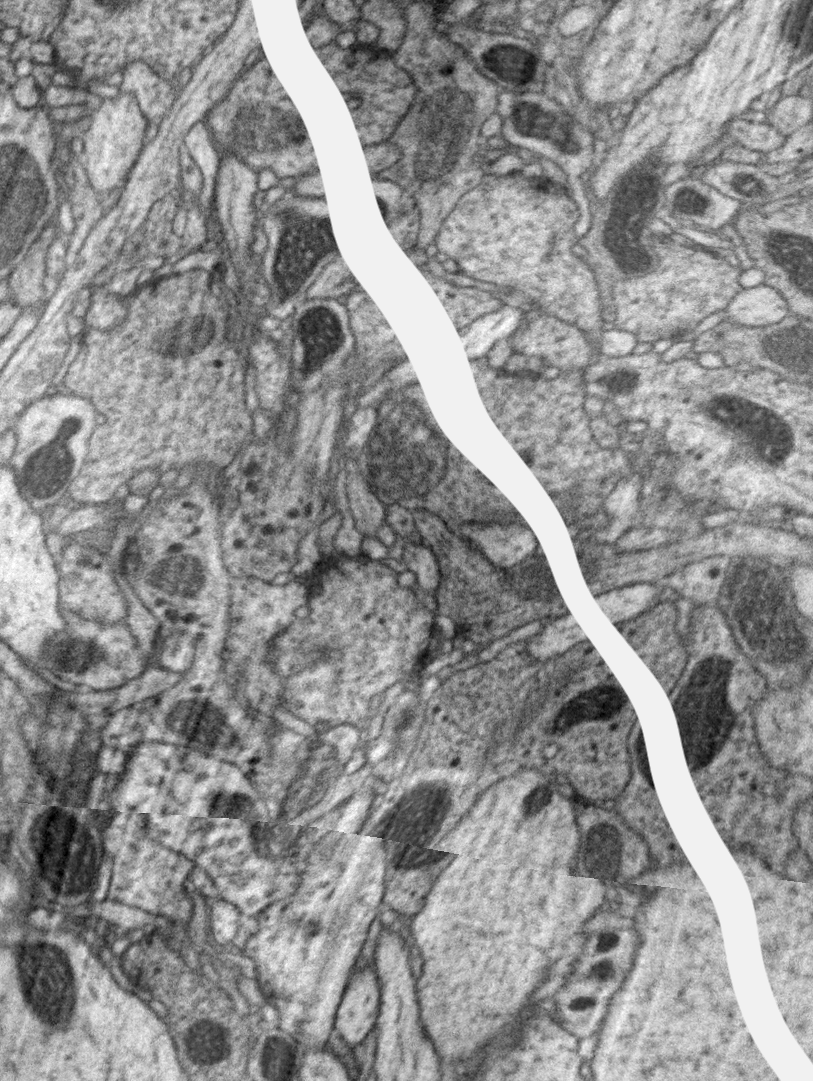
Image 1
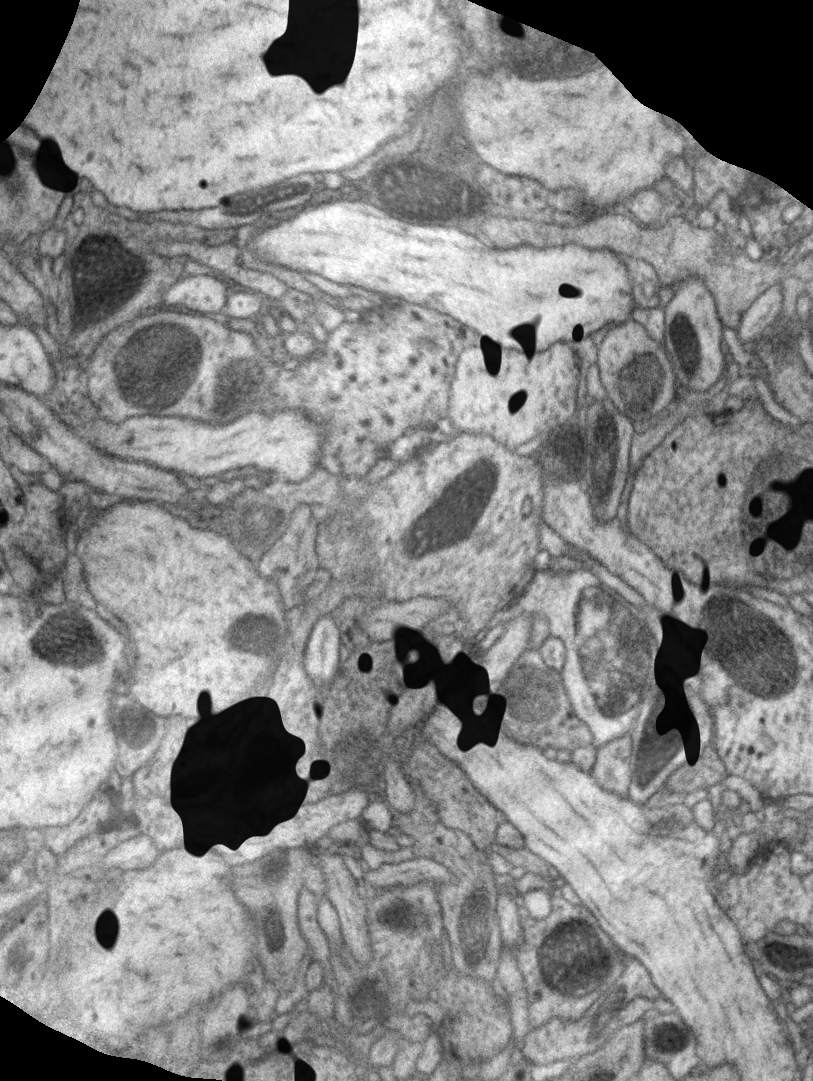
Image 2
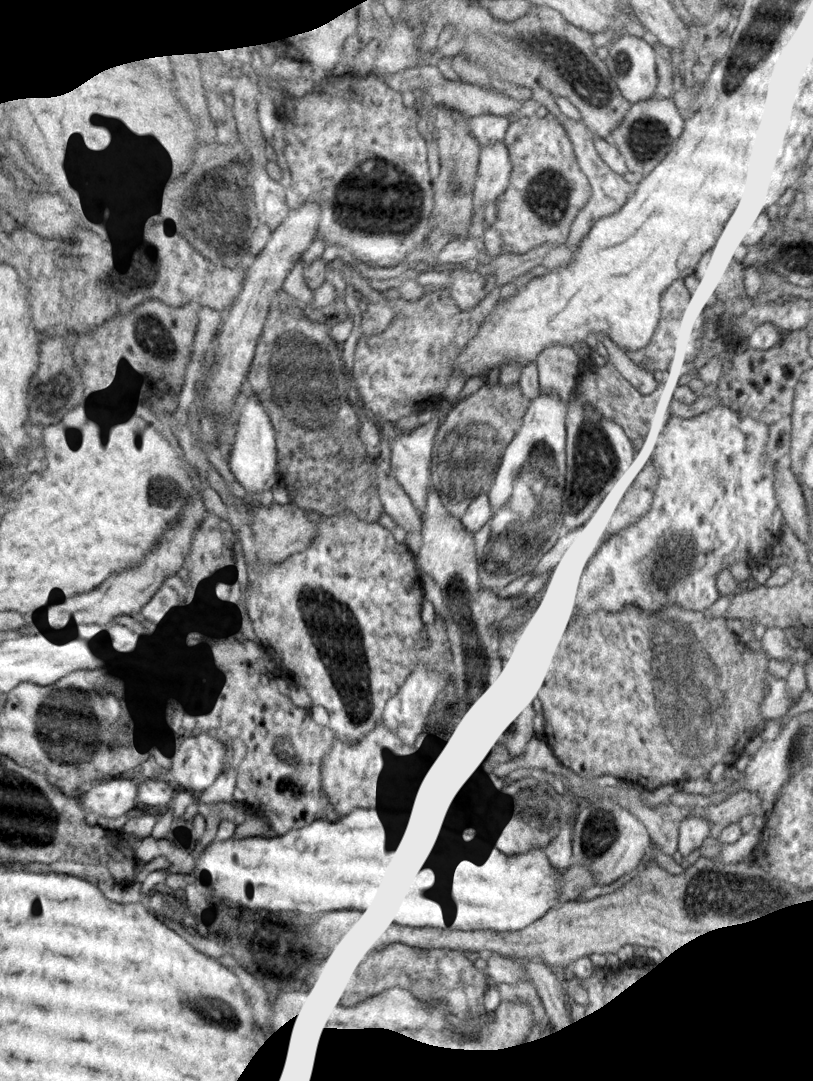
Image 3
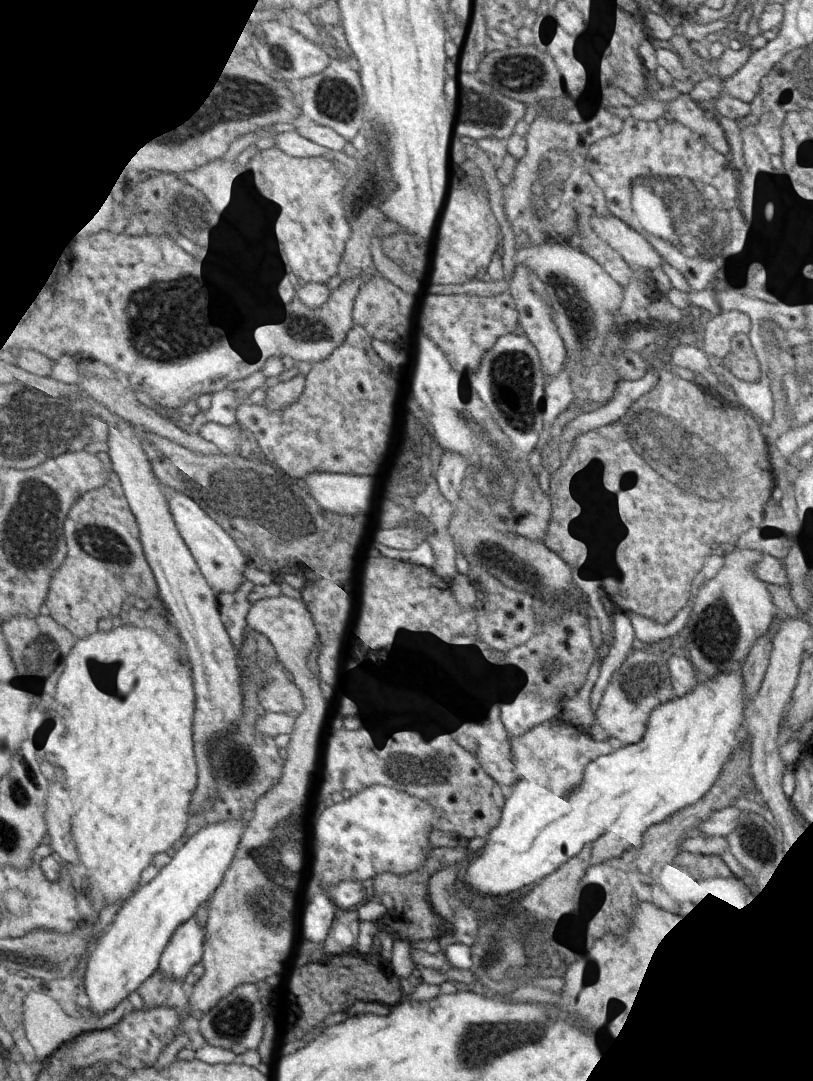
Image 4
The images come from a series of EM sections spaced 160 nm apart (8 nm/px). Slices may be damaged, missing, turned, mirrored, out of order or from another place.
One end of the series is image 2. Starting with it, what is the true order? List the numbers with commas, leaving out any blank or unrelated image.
2, 3, 4, 1

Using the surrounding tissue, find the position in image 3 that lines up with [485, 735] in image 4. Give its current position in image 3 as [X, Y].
[351, 737]

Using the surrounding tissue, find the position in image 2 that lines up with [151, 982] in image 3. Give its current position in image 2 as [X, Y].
[269, 121]

